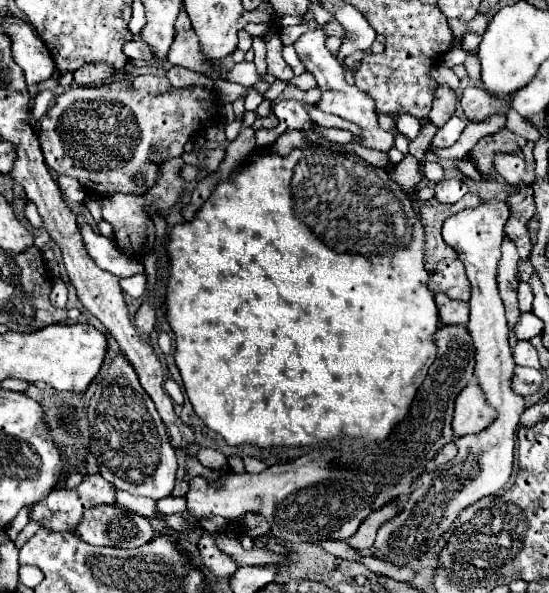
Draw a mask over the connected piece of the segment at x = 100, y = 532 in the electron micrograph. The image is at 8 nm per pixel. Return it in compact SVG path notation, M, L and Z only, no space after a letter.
M100 505L84 511L76 533L90 545L116 549L140 547L154 537L148 517L124 513L116 505Z

